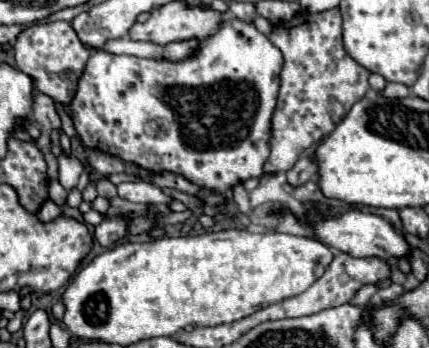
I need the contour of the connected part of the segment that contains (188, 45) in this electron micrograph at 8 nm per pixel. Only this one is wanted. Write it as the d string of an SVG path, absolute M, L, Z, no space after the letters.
M196 40L166 44L166 46L164 46L164 58L166 58L166 60L186 60L188 56L194 54L196 46L198 46Z

